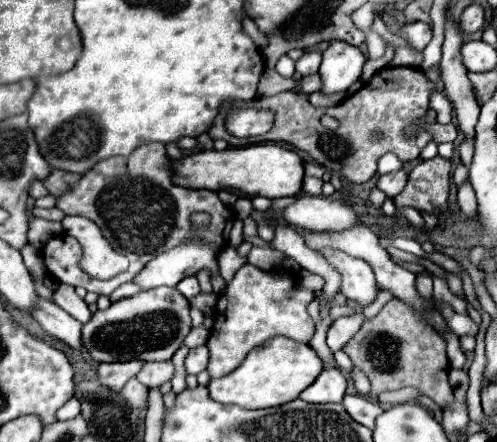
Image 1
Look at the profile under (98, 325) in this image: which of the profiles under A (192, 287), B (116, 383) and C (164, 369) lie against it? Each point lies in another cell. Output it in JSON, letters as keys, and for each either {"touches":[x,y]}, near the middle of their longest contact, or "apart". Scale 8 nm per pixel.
{"A":{"touches":[180,293]},"B":{"touches":[123,362]},"C":{"touches":[157,360]}}

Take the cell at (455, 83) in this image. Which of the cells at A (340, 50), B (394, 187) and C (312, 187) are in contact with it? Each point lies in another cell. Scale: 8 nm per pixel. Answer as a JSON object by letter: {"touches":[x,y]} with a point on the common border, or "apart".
{"A":"apart","B":"apart","C":"apart"}

